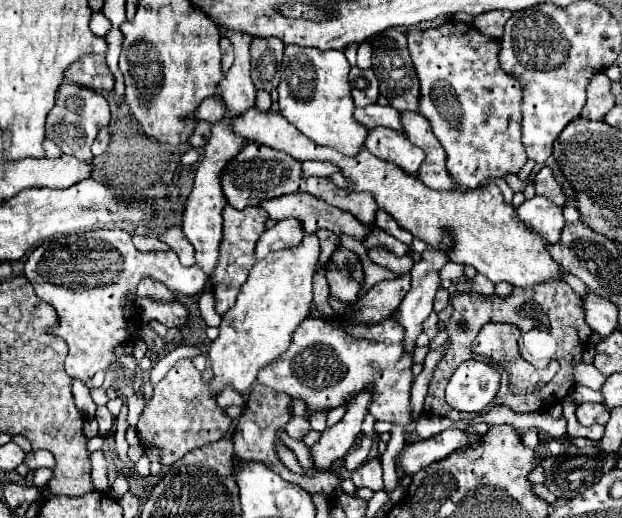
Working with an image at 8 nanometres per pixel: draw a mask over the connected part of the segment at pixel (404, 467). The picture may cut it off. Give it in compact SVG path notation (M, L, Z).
M444 430L428 440L406 442L402 452L396 456L396 470L402 470L404 476L414 474L436 460L446 458L450 452L476 446L480 436L468 436L462 430Z

